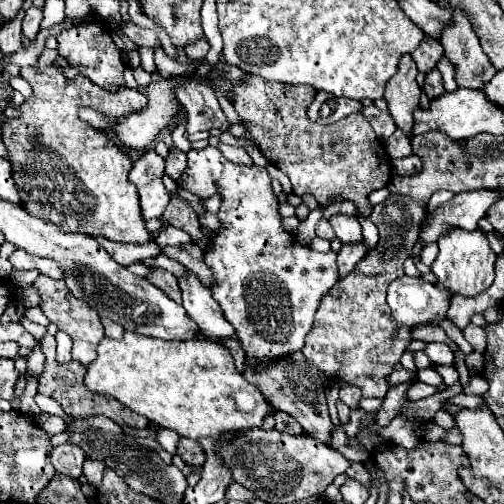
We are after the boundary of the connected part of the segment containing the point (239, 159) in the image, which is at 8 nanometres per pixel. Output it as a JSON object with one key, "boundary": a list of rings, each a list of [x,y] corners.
{"boundary":[[[218,143],[218,151],[220,151],[228,161],[232,161],[232,163],[236,163],[236,165],[254,165],[252,159],[250,159],[250,155],[248,155],[244,149],[236,149],[236,147]]]}

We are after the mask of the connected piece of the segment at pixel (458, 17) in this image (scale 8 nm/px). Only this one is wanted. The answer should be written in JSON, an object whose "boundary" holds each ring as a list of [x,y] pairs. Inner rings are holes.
{"boundary":[[[452,11],[454,21],[450,27],[446,27],[440,39],[444,57],[454,65],[454,79],[458,87],[482,89],[494,77],[494,65],[482,51],[470,21],[462,15],[462,11]]]}

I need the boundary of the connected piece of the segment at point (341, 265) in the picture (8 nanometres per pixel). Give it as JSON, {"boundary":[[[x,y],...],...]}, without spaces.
{"boundary":[[[364,243],[342,245],[342,249],[338,251],[338,273],[340,273],[340,279],[344,279],[350,271],[354,271],[356,263],[364,257],[364,253],[366,253]]]}

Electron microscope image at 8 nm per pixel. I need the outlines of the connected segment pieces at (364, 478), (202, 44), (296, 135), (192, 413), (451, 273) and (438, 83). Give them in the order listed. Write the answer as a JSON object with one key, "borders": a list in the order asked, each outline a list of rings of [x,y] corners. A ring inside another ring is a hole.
{"borders":[[[[352,463],[352,467],[346,471],[346,475],[350,477],[350,479],[356,479],[358,483],[362,483],[364,487],[372,487],[372,477],[370,477],[370,473],[366,471],[366,467],[362,465],[362,463]]],[[[200,39],[200,41],[196,41],[196,43],[186,45],[186,47],[184,47],[184,53],[186,53],[186,57],[188,57],[190,61],[196,61],[196,59],[202,59],[202,57],[208,53],[208,49],[210,49],[208,41],[206,41],[206,39]]],[[[246,75],[242,85],[234,87],[234,109],[248,121],[246,139],[256,143],[264,157],[290,177],[296,195],[310,193],[318,205],[328,205],[334,197],[342,197],[356,205],[356,217],[370,217],[368,195],[382,189],[392,175],[384,145],[360,111],[348,115],[348,123],[310,123],[306,111],[314,97],[314,87],[290,87]]],[[[126,331],[122,339],[104,337],[98,343],[98,357],[88,365],[84,385],[94,393],[112,395],[134,413],[144,415],[150,423],[172,429],[188,439],[218,437],[222,433],[242,433],[246,429],[260,427],[264,423],[264,417],[268,415],[266,397],[236,371],[230,351],[224,345],[206,339],[166,341],[132,331]]],[[[452,229],[440,237],[438,247],[440,247],[440,253],[432,263],[432,273],[438,277],[438,283],[444,285],[452,295],[476,297],[490,287],[490,283],[494,281],[496,253],[490,251],[488,239],[480,229],[476,231]]],[[[438,69],[430,71],[424,79],[424,85],[422,85],[422,91],[428,95],[428,99],[436,99],[444,93],[444,87],[442,87],[442,75]]]]}

